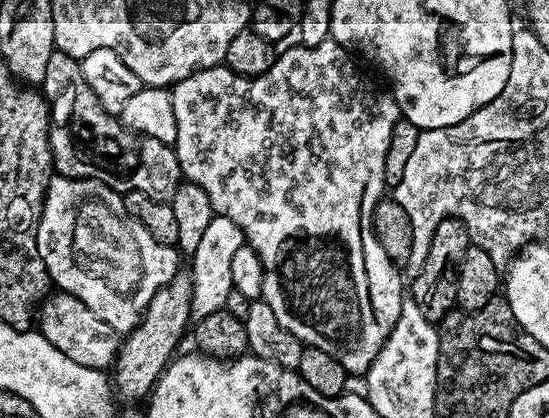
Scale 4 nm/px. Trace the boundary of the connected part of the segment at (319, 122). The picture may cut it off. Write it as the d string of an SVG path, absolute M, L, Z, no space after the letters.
M328 38L321 41L321 45L313 45L312 47L304 47L302 45L294 45L288 51L280 50L278 52L275 64L269 68L265 73L261 73L255 79L247 79L243 75L234 75L225 65L217 67L206 67L200 71L194 71L189 77L182 79L180 83L176 83L174 87L170 88L171 100L173 101L173 115L177 117L177 141L175 142L175 156L179 162L179 170L182 178L189 183L196 183L201 185L201 189L205 189L205 193L209 193L209 201L213 205L216 215L224 215L234 221L237 226L243 230L243 238L246 246L252 247L255 250L261 265L263 266L263 293L261 298L269 305L269 309L273 309L273 313L277 313L277 321L281 321L281 325L285 329L289 329L289 333L293 333L293 337L297 337L299 342L308 346L321 349L324 353L329 353L329 357L337 357L337 361L341 361L341 365L352 376L362 376L366 371L371 368L371 363L377 357L377 353L383 348L383 343L396 321L399 319L399 312L403 309L405 302L405 279L399 276L399 271L396 264L385 253L385 249L381 249L381 245L377 241L371 241L367 248L363 248L363 223L365 227L365 215L363 219L363 199L368 205L374 205L384 198L385 184L383 178L385 177L385 153L389 153L389 137L393 137L393 125L398 123L401 116L399 114L399 106L395 100L395 96L391 94L390 90L379 87L374 87L361 72L355 68L355 63L350 59L348 48L342 47L340 43L335 42L334 39Z

